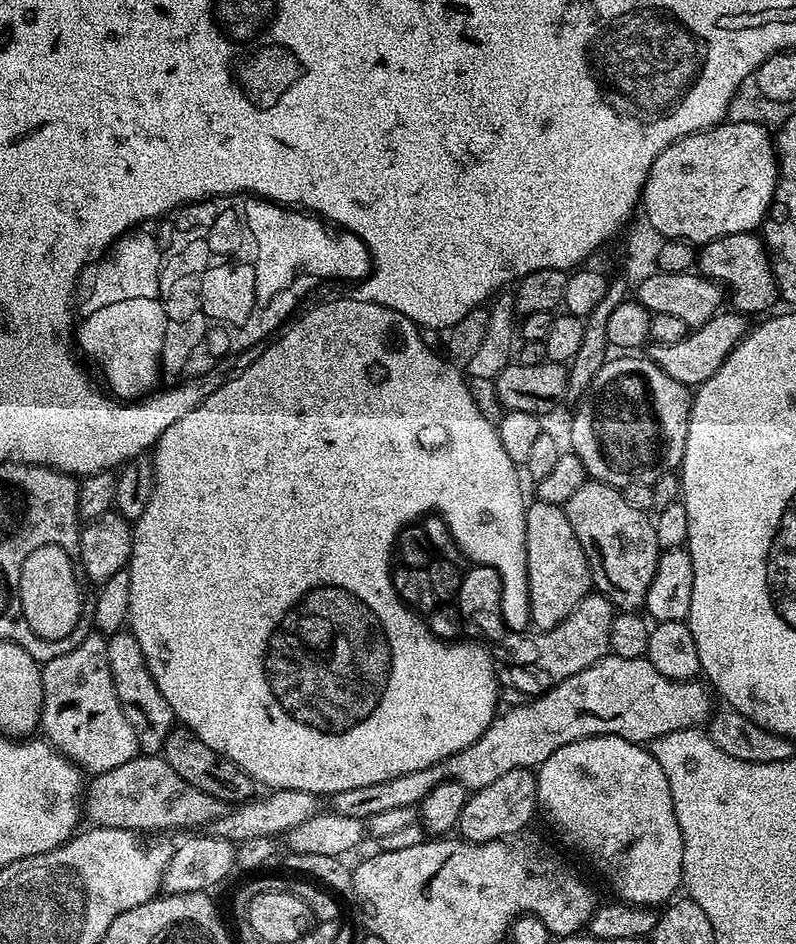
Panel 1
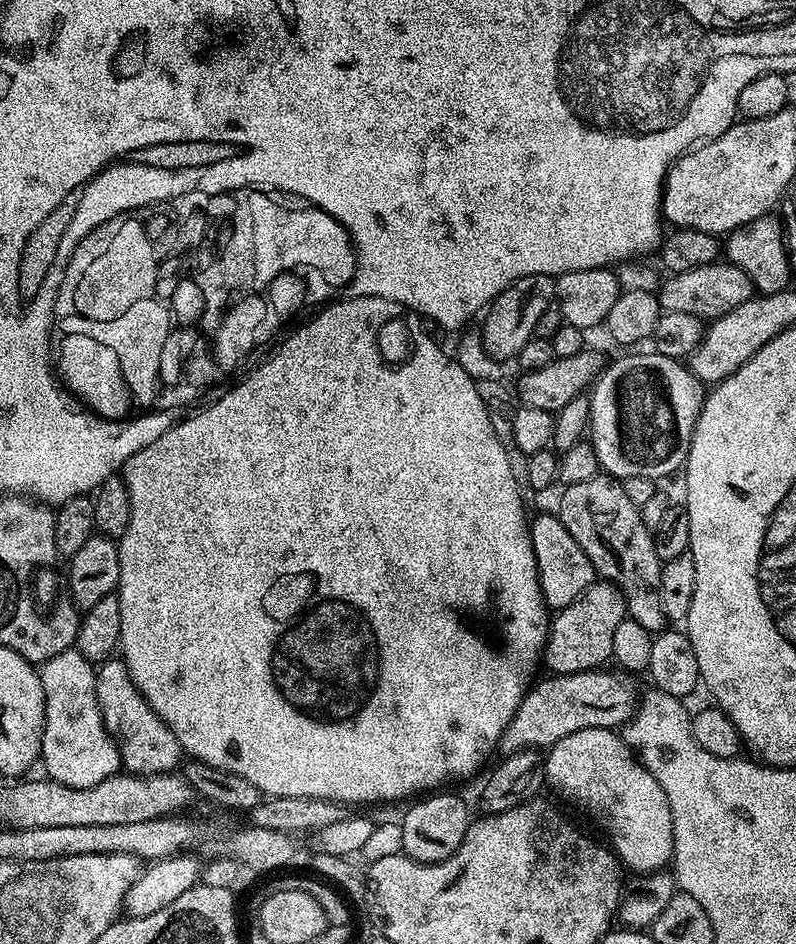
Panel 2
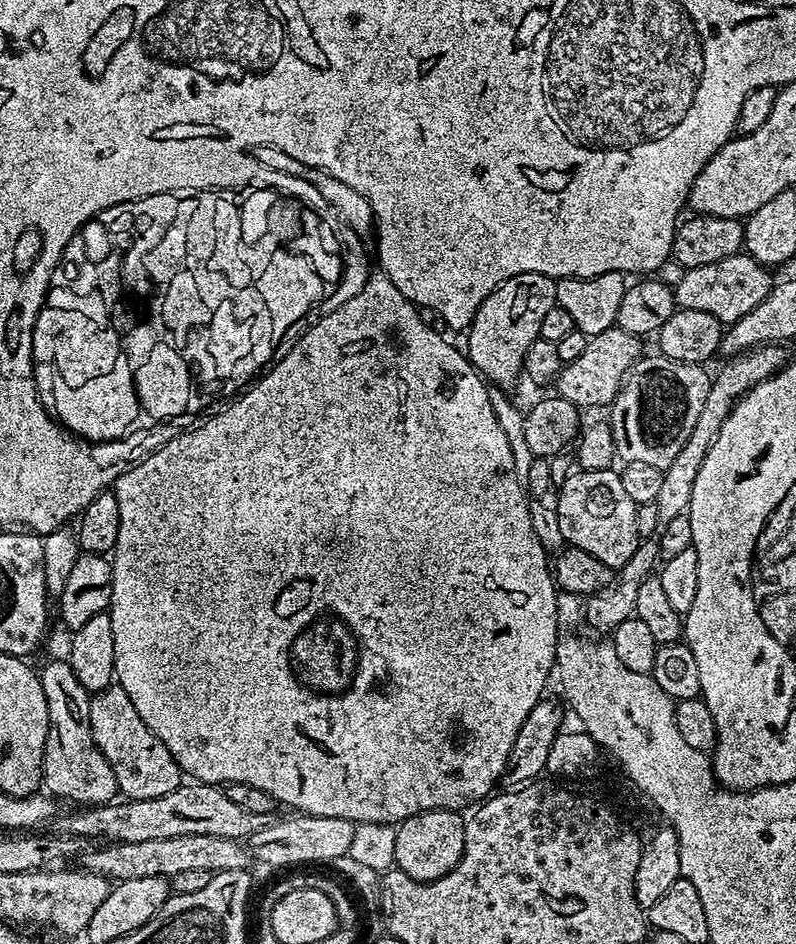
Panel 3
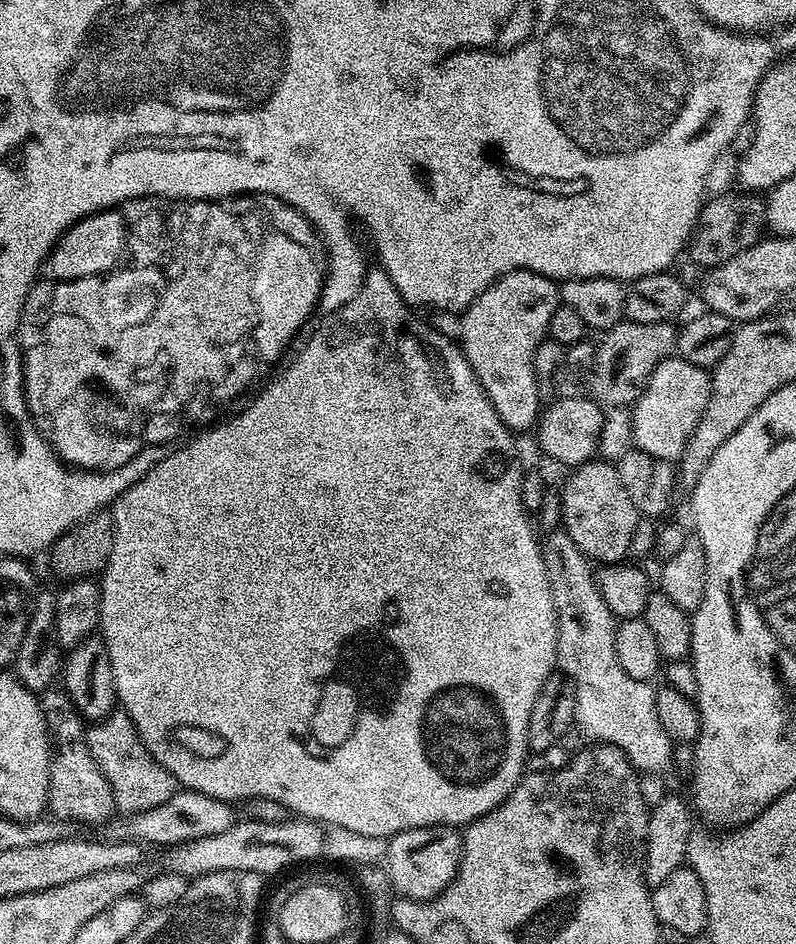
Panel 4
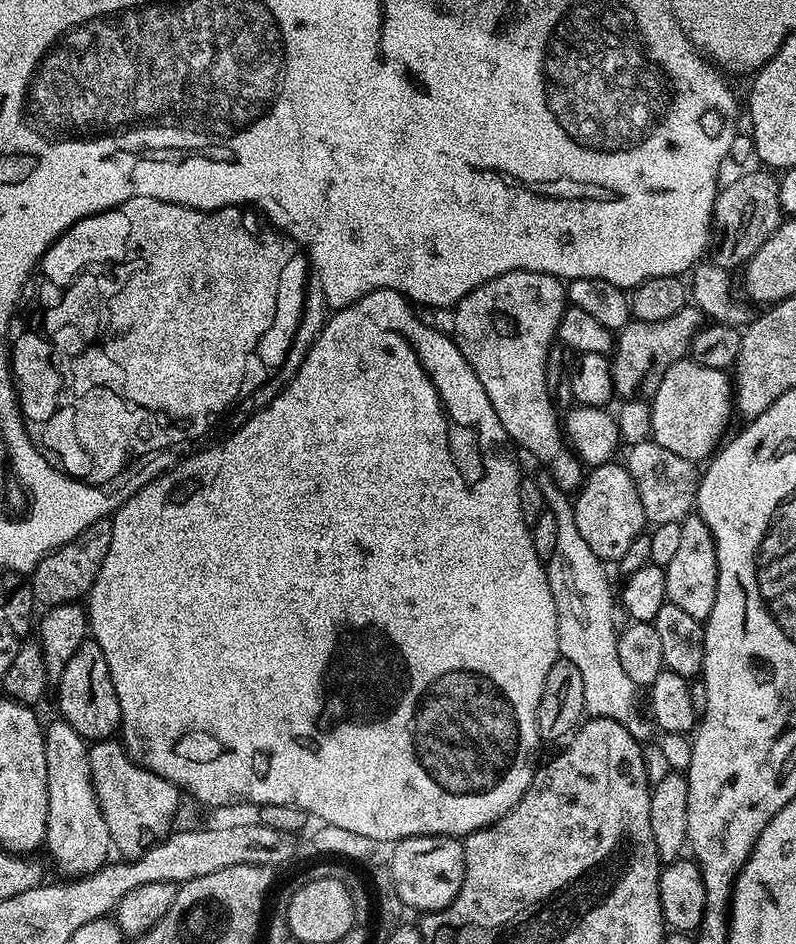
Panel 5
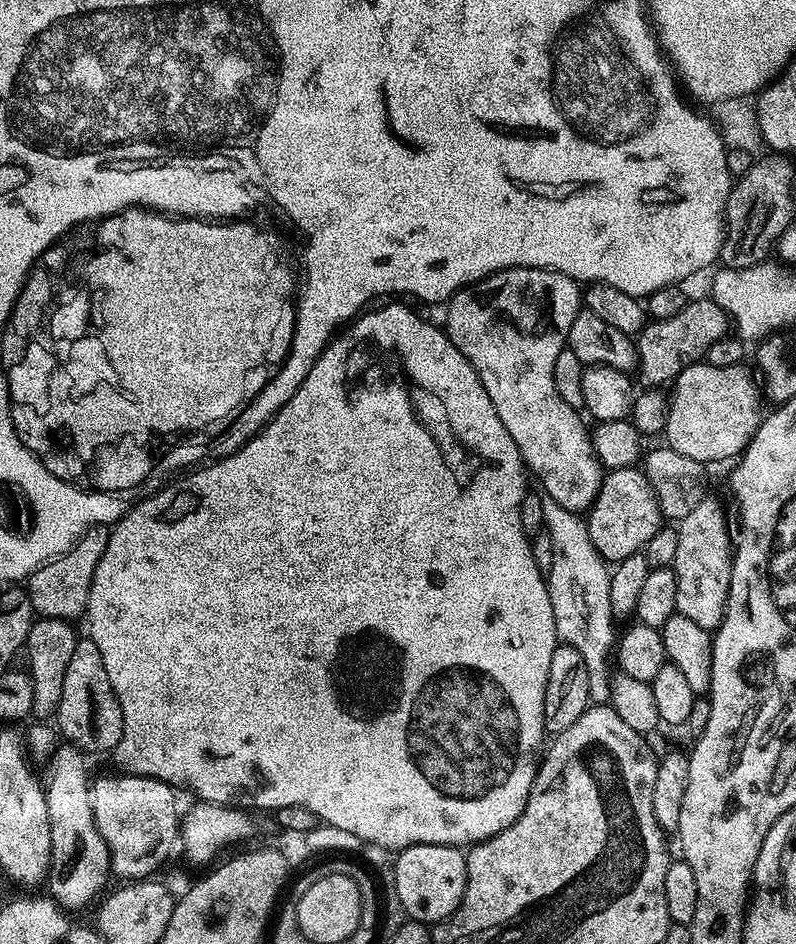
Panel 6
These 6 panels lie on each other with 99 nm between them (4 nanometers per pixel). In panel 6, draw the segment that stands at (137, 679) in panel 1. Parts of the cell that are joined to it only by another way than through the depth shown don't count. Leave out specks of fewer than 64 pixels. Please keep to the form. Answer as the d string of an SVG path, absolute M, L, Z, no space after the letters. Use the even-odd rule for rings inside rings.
M116 774L106 776L94 784L92 793L92 817L100 820L96 828L104 828L102 838L112 840L110 848L116 848L116 863L128 872L128 860L144 860L148 852L156 852L156 844L148 844L144 832L168 832L168 836L178 836L178 812L176 816L176 796L173 785L165 784L155 776L133 776Z

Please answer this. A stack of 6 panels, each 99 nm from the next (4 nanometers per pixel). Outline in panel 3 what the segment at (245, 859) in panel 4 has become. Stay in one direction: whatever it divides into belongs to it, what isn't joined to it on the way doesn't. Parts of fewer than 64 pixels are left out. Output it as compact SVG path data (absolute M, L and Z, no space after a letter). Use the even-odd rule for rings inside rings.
M292 814L289 820L275 819L274 823L246 840L253 861L272 868L288 868L291 864L331 865L334 858L349 855L357 825L346 818L326 818L307 814Z

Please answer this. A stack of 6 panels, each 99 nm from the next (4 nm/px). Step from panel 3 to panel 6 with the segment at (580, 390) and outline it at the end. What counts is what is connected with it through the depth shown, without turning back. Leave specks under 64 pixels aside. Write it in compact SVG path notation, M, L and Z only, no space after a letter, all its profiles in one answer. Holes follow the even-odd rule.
M711 298L705 300L689 299L688 305L678 314L666 317L659 323L652 322L638 336L640 363L638 373L648 384L660 384L679 376L682 369L690 364L703 361L710 346L729 335L730 317L727 309Z

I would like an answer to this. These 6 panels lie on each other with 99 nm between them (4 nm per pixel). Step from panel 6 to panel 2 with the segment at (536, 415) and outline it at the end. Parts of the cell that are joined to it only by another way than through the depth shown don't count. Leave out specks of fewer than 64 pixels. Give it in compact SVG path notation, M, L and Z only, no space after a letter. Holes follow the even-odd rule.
M551 276L518 278L488 305L482 324L484 351L497 361L516 358L526 342L535 337L538 317L553 307L556 298L556 281Z

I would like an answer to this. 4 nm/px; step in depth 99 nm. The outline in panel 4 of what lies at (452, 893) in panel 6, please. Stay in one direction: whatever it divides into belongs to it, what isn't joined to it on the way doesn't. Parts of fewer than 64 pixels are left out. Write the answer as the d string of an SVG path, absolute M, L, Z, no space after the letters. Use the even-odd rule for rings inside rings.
M447 825L428 827L428 832L423 832L421 828L406 832L408 836L400 832L389 839L384 859L393 891L403 899L432 900L456 877L460 867L460 853L456 850L456 841L461 835Z

